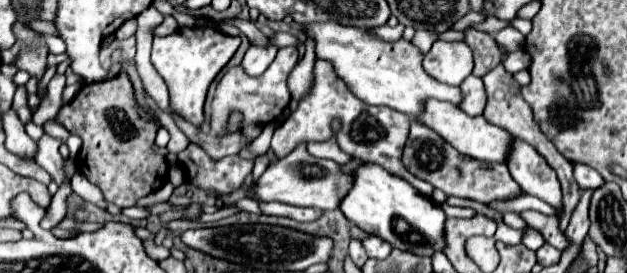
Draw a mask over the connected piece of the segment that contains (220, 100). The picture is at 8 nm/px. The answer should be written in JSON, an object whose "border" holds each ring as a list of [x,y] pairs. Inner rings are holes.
{"border":[[[282,47],[272,61],[272,65],[260,75],[260,77],[250,77],[242,65],[232,67],[224,73],[222,85],[216,89],[216,97],[212,101],[212,113],[210,113],[210,129],[216,137],[228,135],[228,123],[230,115],[234,111],[242,113],[242,123],[240,129],[246,129],[248,125],[270,125],[274,123],[282,111],[290,103],[290,91],[288,91],[288,75],[298,63],[298,49],[296,47]]]}

